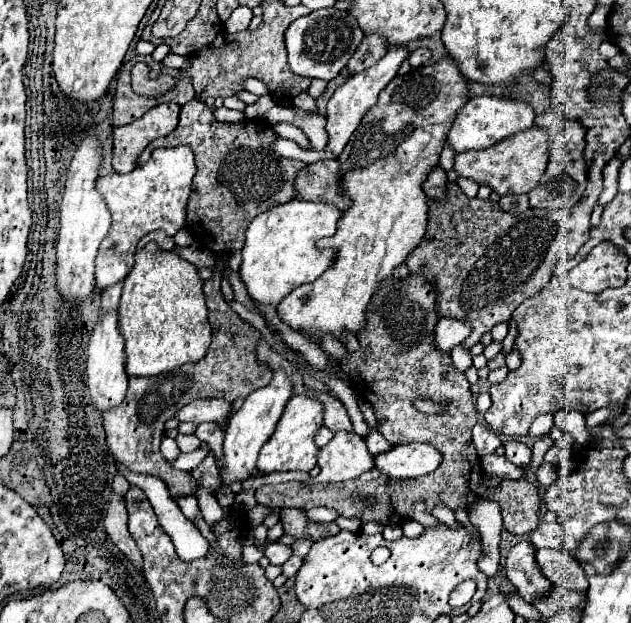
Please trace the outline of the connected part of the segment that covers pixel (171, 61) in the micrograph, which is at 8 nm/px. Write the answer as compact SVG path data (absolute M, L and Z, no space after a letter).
M171 53L165 61L163 61L165 67L175 67L175 69L187 69L189 67L189 57L181 57L181 55L175 55Z

